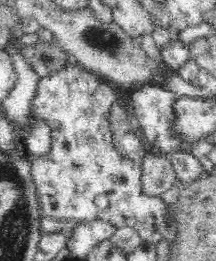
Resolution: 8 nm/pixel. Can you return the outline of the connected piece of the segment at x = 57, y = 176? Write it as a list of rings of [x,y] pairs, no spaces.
[[[80,66],[71,67],[49,77],[40,77],[28,104],[31,117],[40,119],[51,130],[50,147],[45,155],[32,156],[33,177],[44,216],[72,218],[89,222],[97,219],[113,221],[117,226],[131,226],[144,242],[175,242],[179,238],[182,208],[180,201],[165,200],[161,193],[149,193],[143,187],[143,166],[126,158],[113,141],[109,114],[117,103],[115,90],[102,79]]]

